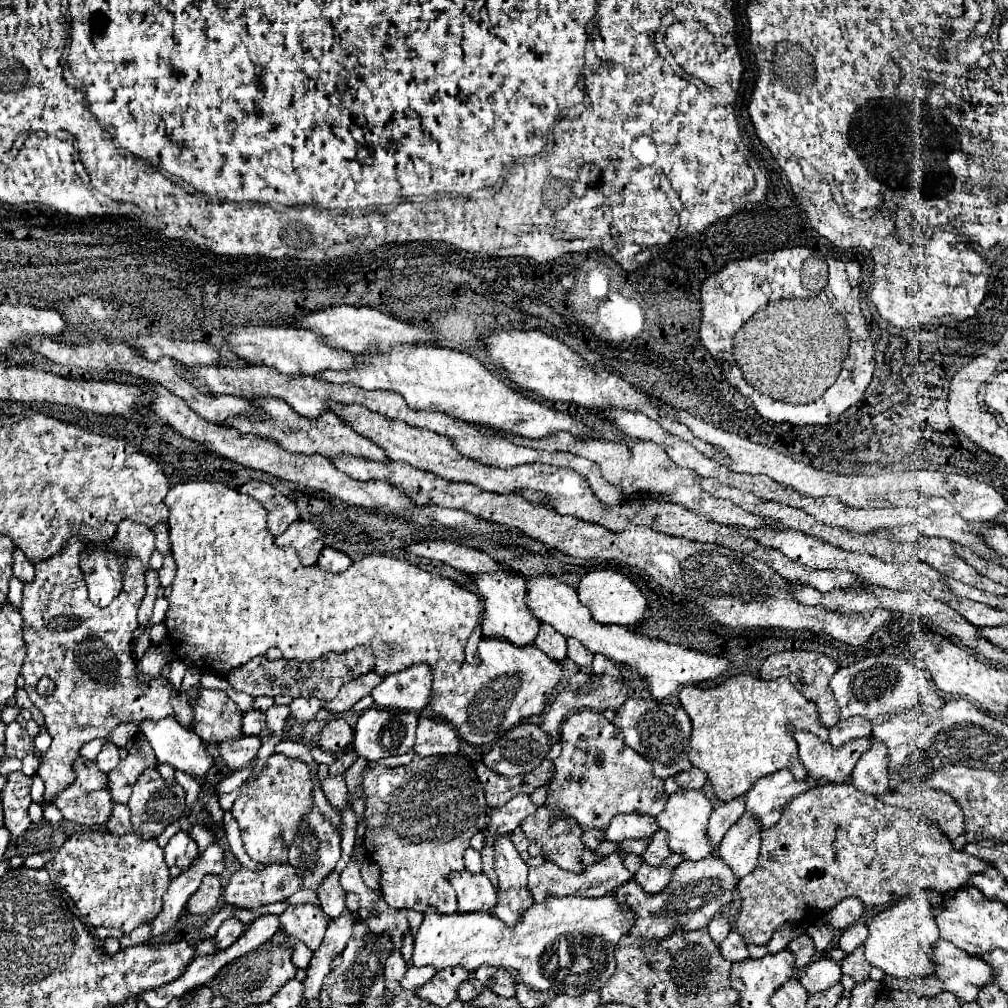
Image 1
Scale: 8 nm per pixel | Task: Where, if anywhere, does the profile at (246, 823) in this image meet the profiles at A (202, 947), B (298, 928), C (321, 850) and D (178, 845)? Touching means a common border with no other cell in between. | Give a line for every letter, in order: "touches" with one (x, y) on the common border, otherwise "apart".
A: apart
B: apart
C: touches (296, 834)
D: apart

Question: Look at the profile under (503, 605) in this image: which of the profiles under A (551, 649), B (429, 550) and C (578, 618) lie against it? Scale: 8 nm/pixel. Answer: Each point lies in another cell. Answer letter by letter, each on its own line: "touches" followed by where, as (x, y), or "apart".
A: touches (538, 633)
B: touches (489, 573)
C: touches (528, 606)

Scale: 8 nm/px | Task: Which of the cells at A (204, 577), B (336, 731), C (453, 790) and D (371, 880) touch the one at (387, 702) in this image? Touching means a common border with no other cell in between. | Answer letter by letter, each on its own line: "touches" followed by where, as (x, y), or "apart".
A: touches (414, 664)
B: apart
C: apart
D: apart

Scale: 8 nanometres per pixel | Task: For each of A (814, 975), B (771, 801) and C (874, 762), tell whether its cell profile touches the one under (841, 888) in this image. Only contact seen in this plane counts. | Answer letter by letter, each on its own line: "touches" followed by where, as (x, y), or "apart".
A: apart
B: touches (786, 802)
C: touches (863, 791)

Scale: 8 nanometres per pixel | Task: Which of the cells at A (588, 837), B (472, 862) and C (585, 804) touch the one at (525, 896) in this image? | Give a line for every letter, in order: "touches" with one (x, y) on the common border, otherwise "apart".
A: apart
B: apart
C: apart

